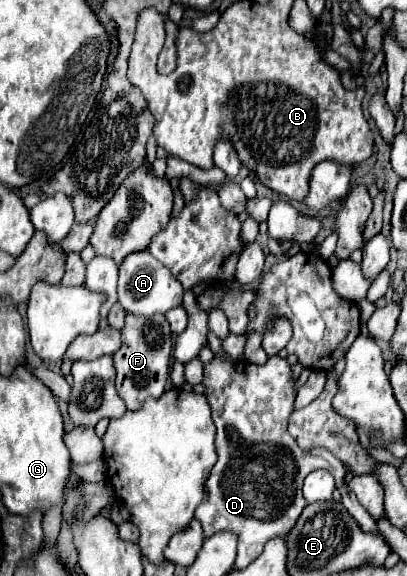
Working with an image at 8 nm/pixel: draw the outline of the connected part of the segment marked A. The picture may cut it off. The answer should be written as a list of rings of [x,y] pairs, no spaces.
[[[149,250],[129,254],[123,260],[123,264],[119,266],[117,294],[119,294],[121,306],[129,314],[137,314],[137,316],[153,316],[155,312],[165,314],[167,310],[183,304],[183,286],[181,286],[181,282],[177,282],[177,278],[173,278],[173,274],[169,274],[169,268],[165,264],[157,262],[157,258],[153,258],[149,254]]]

